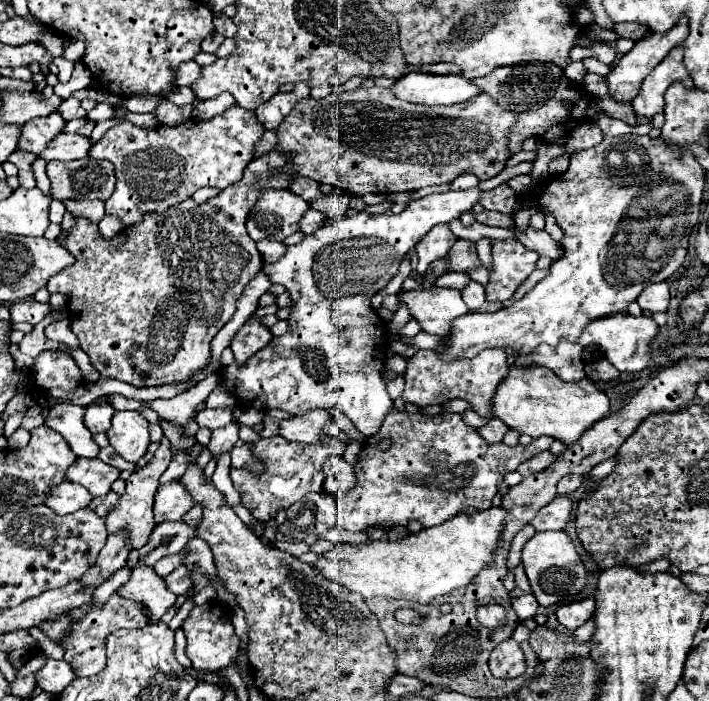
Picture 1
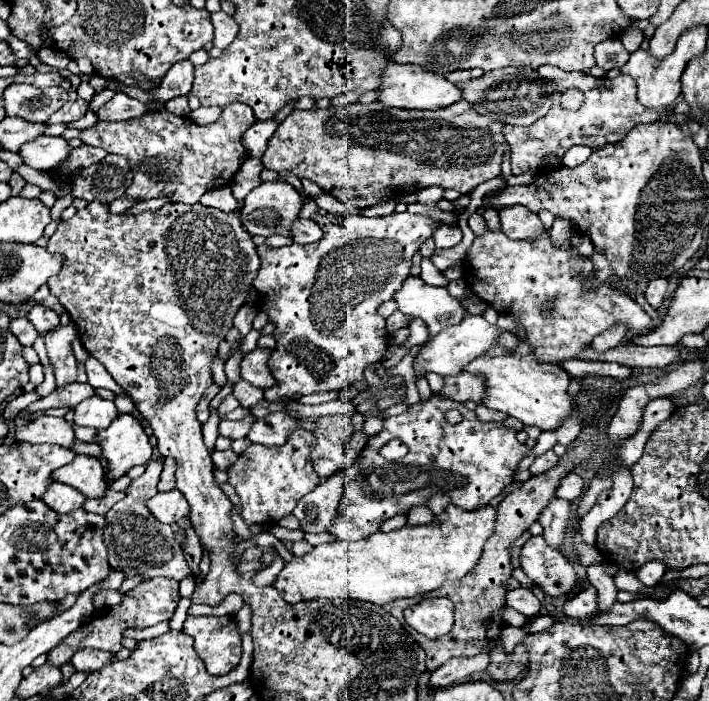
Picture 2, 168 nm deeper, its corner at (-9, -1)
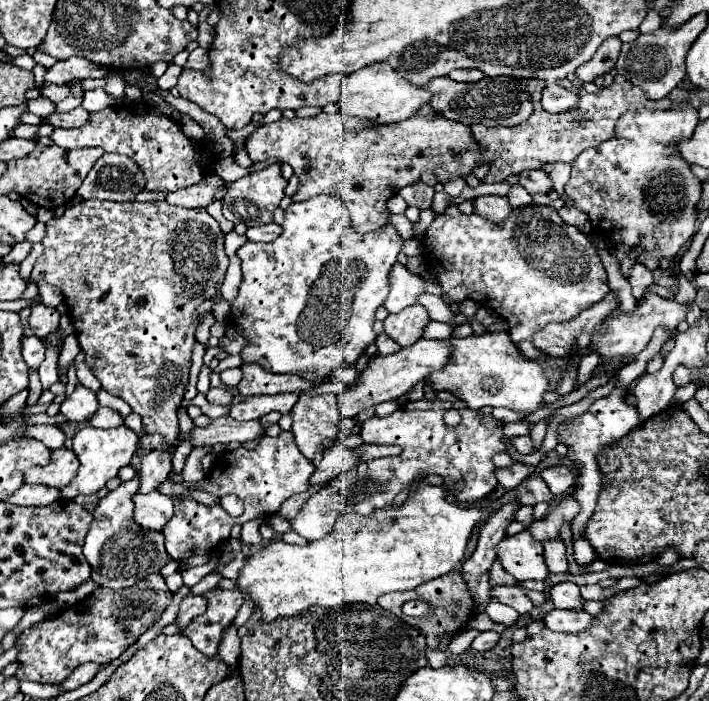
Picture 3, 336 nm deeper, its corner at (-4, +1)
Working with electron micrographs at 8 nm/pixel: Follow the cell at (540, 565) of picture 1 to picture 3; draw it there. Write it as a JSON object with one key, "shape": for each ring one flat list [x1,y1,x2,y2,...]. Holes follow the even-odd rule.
{"shape":[[522,531,518,535,504,537,496,549,496,557,500,559,502,567,516,577,516,581,546,581,550,571,544,563,542,551,542,543,536,541,528,531]]}

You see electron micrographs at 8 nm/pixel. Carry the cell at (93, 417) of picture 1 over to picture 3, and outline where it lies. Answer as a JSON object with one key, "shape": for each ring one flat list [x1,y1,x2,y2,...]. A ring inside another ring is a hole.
{"shape":[[76,387,72,395,68,395,64,399,64,403,60,405,60,413,70,421,70,423,84,423,88,421,96,409,98,409,98,397,96,393,92,393,86,387]]}

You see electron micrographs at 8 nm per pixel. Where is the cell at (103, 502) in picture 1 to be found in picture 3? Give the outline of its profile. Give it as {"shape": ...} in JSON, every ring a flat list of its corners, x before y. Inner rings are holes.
{"shape":[[104,487,104,489,100,489,96,495,90,495,90,497,78,495,78,497,74,497,74,501,76,501,76,503,80,503,80,505,84,505,88,511,94,511,94,509,98,507,100,499,102,499,102,497,106,497,106,495,108,495,108,489]]}

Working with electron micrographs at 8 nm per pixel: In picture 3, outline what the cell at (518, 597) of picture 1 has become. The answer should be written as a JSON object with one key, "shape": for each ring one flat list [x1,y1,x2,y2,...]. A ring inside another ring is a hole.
{"shape":[[506,585,504,587,494,587,492,589,492,597,496,597,498,601,502,601,504,605,510,605,520,615,528,613,534,607,532,601,528,599,528,595,520,587,516,587,516,585,512,585,512,587,506,587]]}

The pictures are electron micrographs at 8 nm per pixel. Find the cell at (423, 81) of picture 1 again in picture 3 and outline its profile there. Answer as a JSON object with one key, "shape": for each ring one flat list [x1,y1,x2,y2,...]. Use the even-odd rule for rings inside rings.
{"shape":[[374,63,350,73,344,79,344,95,338,101,340,111,350,117,374,119,378,123,396,123,412,117,422,105,432,99,432,93,400,77,388,63]]}

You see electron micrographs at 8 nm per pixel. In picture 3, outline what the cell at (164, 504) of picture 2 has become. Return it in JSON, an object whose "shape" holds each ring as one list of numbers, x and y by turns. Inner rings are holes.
{"shape":[[154,491,148,495,138,493,134,497,134,517,136,523,142,525,144,529,164,529,164,525,170,521,174,515,174,503,170,497]]}

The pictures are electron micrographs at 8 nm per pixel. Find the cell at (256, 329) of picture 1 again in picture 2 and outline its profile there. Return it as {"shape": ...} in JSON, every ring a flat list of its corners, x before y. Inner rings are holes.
{"shape":[[255,349,241,361,241,379,247,383,259,387,259,389,269,389,275,385,275,379,267,367,271,351,269,349]]}

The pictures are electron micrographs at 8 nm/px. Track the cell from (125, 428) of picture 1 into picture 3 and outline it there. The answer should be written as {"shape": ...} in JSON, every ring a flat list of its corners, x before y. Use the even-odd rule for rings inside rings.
{"shape":[[84,427,74,435,74,453,80,459,80,469,74,477,74,481,62,489,64,499,74,499,76,495,90,495,96,493,106,485,108,479,114,479,118,475,118,469,124,465,130,465,134,453,138,451,138,435,126,427,114,427,114,429,96,429,96,427]]}

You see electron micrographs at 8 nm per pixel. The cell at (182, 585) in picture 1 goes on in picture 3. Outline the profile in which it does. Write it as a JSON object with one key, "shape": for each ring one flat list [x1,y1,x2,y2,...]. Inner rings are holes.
{"shape":[[160,573,138,581,130,589,114,591,100,587,84,601,64,609,52,619,40,621,18,637,18,661,22,663,22,667,18,669,16,677,20,681,34,683,62,683,82,663,114,661,160,619,170,603,172,593]]}

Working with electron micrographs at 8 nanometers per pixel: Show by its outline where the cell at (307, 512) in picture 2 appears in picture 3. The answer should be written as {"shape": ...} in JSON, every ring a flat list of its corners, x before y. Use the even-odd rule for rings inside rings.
{"shape":[[342,441,338,445,334,445,332,449,324,451,320,463,316,465,314,475,310,477,310,485,318,485,324,487,328,485,332,479,336,479,340,473,348,471,352,465,358,463,358,457,352,453,350,447,346,447]]}

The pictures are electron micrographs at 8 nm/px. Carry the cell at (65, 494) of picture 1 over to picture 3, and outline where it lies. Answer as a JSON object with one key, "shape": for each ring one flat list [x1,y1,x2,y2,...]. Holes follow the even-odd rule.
{"shape":[[22,485,8,501,14,505,26,505,26,507,52,505,60,501,60,489,46,487,46,485]]}

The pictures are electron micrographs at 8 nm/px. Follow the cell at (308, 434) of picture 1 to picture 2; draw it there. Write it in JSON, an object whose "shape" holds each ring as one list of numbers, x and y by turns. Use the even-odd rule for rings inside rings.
{"shape":[[269,413,263,419,257,419,249,433,247,439,251,443,259,443,259,445,281,445,287,441,287,437,297,429,297,419,289,417,287,413]]}

